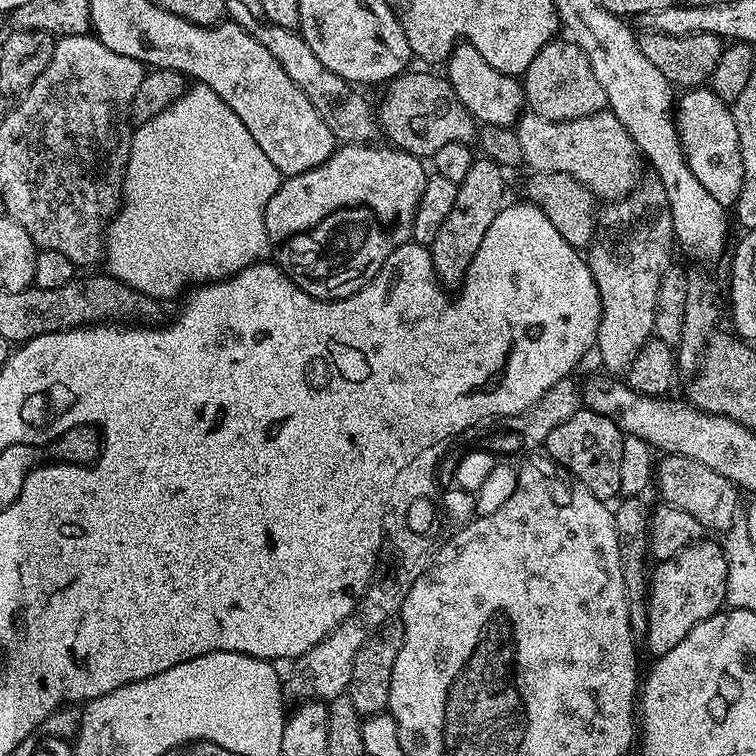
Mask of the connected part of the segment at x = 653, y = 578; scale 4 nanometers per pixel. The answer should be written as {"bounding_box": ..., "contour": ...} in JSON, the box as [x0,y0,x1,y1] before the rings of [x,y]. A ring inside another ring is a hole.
{"bounding_box":[646,538,728,657],"contour":[[[701,538],[696,543],[686,546],[674,558],[661,560],[651,569],[647,581],[646,607],[648,609],[648,637],[646,648],[649,657],[667,656],[668,652],[698,622],[706,622],[716,612],[721,611],[726,604],[726,574],[728,563],[724,557],[724,549],[707,538]]]}

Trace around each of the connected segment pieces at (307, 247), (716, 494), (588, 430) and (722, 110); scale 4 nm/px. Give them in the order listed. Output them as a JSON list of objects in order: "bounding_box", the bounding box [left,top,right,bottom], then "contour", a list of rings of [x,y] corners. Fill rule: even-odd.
[{"bounding_box":[264,142,426,300],"contour":[[[372,142],[344,144],[337,147],[332,156],[326,158],[326,162],[322,162],[322,166],[314,166],[314,170],[306,170],[297,176],[281,179],[274,198],[270,198],[270,202],[266,206],[264,221],[266,222],[268,243],[273,261],[277,267],[283,269],[288,276],[296,281],[297,286],[302,290],[306,290],[306,294],[317,296],[320,300],[341,300],[350,294],[354,294],[362,286],[369,284],[380,273],[382,266],[387,263],[388,259],[395,256],[398,246],[407,245],[412,237],[414,214],[417,212],[418,202],[422,198],[422,190],[426,179],[425,161],[421,157],[411,156],[409,152],[401,152],[399,148],[393,146],[376,147],[380,146]]]},{"bounding_box":[654,454,741,534],"contour":[[[668,454],[663,459],[654,468],[654,484],[660,487],[659,499],[663,503],[678,506],[678,510],[686,510],[686,514],[694,514],[701,529],[713,528],[717,534],[727,532],[738,515],[736,507],[740,504],[741,493],[736,485],[718,474],[718,470],[710,470],[710,466],[702,466],[702,462],[689,456]]]},{"bounding_box":[543,406,626,502],"contour":[[[582,406],[570,418],[566,418],[566,422],[550,430],[543,447],[547,455],[580,480],[590,494],[605,502],[615,501],[621,495],[620,471],[626,463],[626,436],[615,419]]]},{"bounding_box":[675,86,744,206],"contour":[[[701,86],[687,89],[679,97],[675,109],[676,127],[680,129],[680,144],[684,147],[684,157],[694,170],[694,178],[706,186],[706,190],[718,202],[725,206],[735,205],[740,196],[744,181],[742,154],[738,142],[738,126],[734,122],[734,114],[729,101],[718,98],[711,87]]]}]

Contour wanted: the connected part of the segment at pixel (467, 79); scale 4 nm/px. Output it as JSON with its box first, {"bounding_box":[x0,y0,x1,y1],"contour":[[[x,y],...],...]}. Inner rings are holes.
{"bounding_box":[446,41,526,127],"contour":[[[459,41],[446,61],[446,79],[458,95],[459,101],[466,106],[474,120],[483,125],[513,127],[520,118],[526,101],[521,81],[517,77],[504,75],[494,70],[478,50],[468,41]]]}

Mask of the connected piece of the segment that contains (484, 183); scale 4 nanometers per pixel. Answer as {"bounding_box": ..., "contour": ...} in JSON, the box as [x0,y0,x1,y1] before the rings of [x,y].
{"bounding_box":[430,158,505,290],"contour":[[[476,158],[466,178],[457,184],[454,206],[450,206],[446,222],[442,222],[430,245],[432,269],[436,272],[437,281],[445,289],[456,290],[464,283],[464,275],[468,272],[470,262],[474,262],[474,254],[478,254],[478,246],[482,246],[482,238],[486,238],[486,230],[490,230],[490,222],[494,222],[500,209],[505,207],[504,172],[505,169],[494,160]]]}

